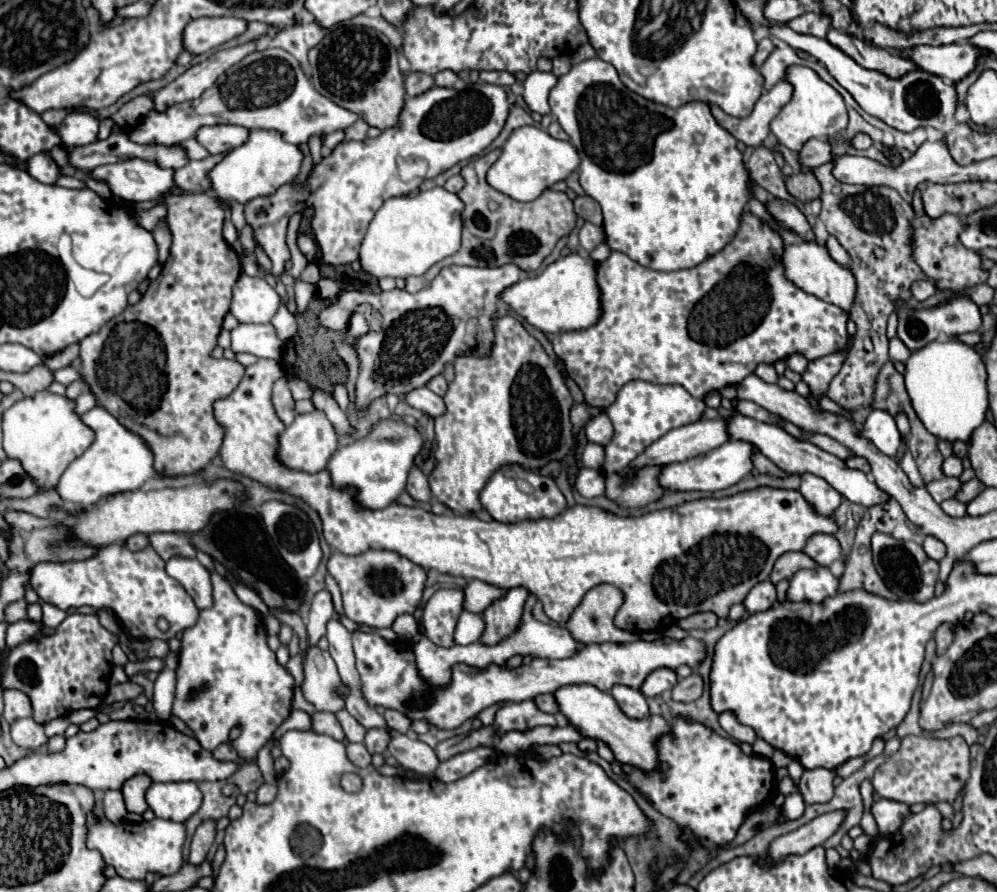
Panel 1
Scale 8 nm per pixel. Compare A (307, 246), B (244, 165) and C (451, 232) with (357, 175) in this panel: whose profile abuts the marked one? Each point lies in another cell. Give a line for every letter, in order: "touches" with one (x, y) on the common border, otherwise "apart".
A: touches (315, 240)
B: touches (269, 195)
C: touches (375, 214)

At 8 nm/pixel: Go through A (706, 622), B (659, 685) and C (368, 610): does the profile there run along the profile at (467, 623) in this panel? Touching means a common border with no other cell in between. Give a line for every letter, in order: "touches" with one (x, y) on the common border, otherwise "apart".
A: apart
B: apart
C: apart

